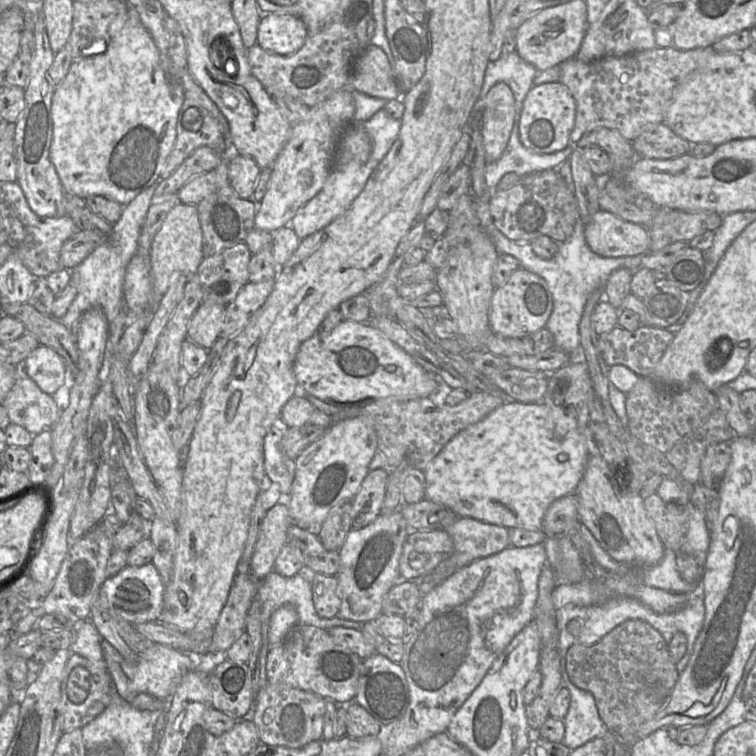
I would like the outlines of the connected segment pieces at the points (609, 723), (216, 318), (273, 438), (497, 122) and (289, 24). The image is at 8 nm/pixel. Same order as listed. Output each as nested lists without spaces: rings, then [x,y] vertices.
[[[638,619],[619,624],[593,646],[571,646],[566,655],[566,671],[573,684],[594,696],[601,720],[608,730],[614,733],[619,743],[630,747],[630,752],[632,746],[641,740],[636,739],[637,729],[665,706],[680,674],[660,632],[649,623]]]
[[[201,303],[188,323],[186,338],[209,349],[220,336],[224,316],[225,305]]]
[[[276,418],[263,440],[265,476],[278,484],[280,493],[288,496],[295,476],[295,461],[280,449],[282,436],[288,429],[283,420]]]
[[[504,82],[495,84],[485,98],[483,145],[487,163],[501,157],[514,125],[515,98]]]
[[[270,13],[260,18],[257,44],[264,50],[291,55],[304,45],[308,29],[303,20],[289,13]]]

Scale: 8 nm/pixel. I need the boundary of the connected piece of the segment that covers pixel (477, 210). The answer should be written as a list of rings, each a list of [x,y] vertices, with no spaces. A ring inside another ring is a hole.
[[[485,189],[479,198],[472,196],[472,210],[480,220],[480,227],[493,242],[498,255],[510,254],[518,259],[520,267],[525,268],[543,279],[548,284],[553,298],[553,308],[547,320],[547,328],[554,337],[554,346],[571,355],[573,362],[580,352],[579,323],[583,309],[589,295],[595,290],[604,290],[609,275],[617,268],[625,267],[633,272],[642,267],[644,254],[603,257],[591,250],[585,237],[585,222],[580,217],[575,225],[572,235],[563,242],[558,242],[559,249],[551,259],[543,259],[536,255],[530,241],[511,240],[507,238],[494,224],[490,212],[490,198],[493,189]]]

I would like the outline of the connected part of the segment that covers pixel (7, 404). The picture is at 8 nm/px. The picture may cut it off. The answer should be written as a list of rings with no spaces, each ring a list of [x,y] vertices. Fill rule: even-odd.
[[[19,374],[15,384],[5,397],[2,405],[7,409],[10,423],[25,428],[33,436],[51,429],[57,422],[60,410],[52,396],[43,392],[26,374]]]

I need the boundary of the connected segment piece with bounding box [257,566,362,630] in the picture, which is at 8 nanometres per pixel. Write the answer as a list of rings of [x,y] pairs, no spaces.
[[[304,566],[304,568],[296,575],[290,577],[283,576],[273,569],[263,579],[261,579],[257,589],[257,596],[261,603],[261,623],[268,624],[269,627],[271,614],[280,606],[290,604],[297,612],[298,624],[313,625],[325,630],[329,630],[334,626],[343,626],[361,630],[362,623],[360,622],[339,617],[324,618],[317,614],[313,603],[311,586],[311,576],[314,575],[314,571]]]

